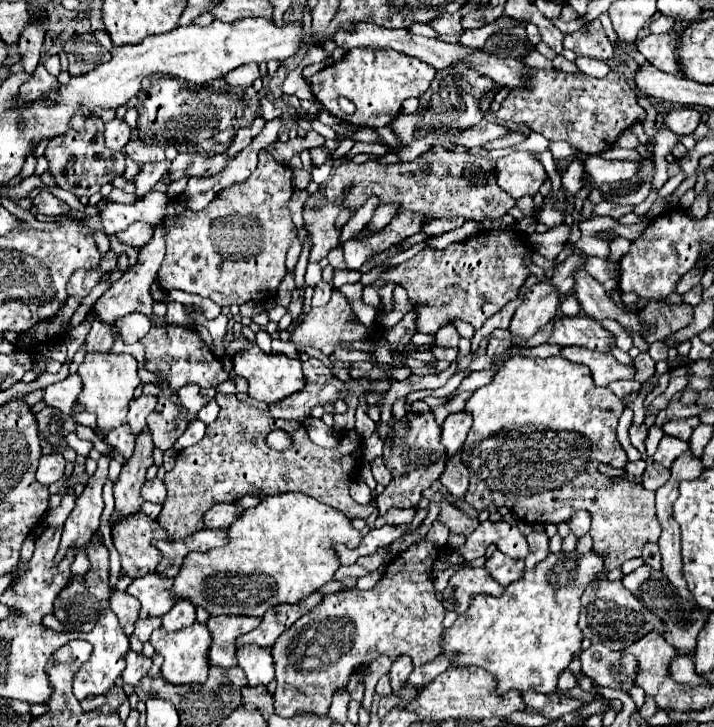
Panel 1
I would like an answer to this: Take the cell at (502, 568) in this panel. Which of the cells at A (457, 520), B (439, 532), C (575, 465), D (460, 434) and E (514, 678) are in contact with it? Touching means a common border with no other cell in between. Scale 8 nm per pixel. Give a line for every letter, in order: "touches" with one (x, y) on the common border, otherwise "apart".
A: apart
B: apart
C: apart
D: apart
E: touches (515, 579)

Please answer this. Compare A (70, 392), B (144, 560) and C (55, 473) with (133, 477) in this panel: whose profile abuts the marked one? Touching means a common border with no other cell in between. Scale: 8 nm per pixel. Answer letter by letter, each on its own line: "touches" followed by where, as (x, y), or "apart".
A: apart
B: touches (130, 514)
C: apart

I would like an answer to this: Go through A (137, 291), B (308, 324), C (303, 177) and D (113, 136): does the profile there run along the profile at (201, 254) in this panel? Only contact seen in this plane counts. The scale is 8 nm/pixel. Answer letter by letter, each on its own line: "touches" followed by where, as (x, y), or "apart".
A: touches (164, 251)
B: apart
C: touches (293, 179)
D: apart

